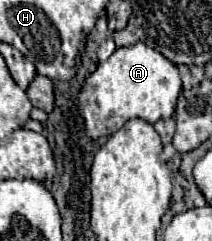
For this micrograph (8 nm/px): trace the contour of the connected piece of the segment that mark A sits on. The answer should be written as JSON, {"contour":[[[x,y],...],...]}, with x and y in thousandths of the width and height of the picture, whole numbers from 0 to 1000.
{"contour":[[[670,170],[623,195],[566,195],[528,237],[462,270],[462,286],[406,320],[358,436],[406,502],[406,552],[434,577],[547,552],[594,502],[651,485],[698,510],[745,494],[802,494],[830,452],[830,411],[858,378],[840,286],[764,220],[679,187]]]}

